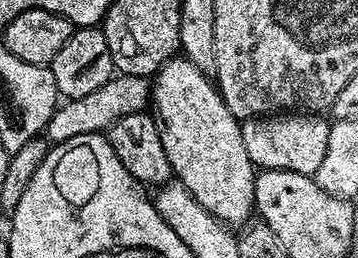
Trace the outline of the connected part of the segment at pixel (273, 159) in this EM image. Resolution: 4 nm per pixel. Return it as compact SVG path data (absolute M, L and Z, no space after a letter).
M279 112L273 116L259 116L248 118L242 122L244 148L248 148L248 156L253 160L255 167L263 170L291 170L297 174L315 175L320 166L320 160L328 152L328 132L331 128L325 117L314 112Z

